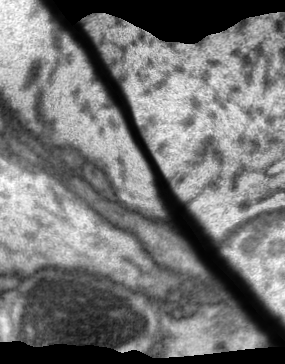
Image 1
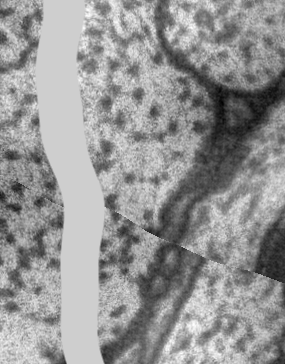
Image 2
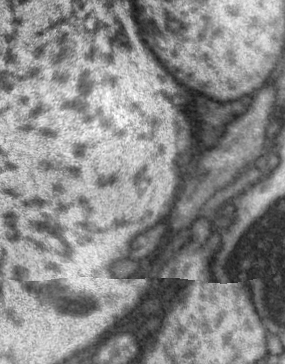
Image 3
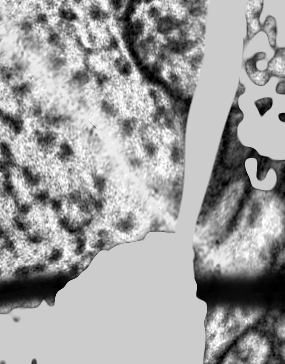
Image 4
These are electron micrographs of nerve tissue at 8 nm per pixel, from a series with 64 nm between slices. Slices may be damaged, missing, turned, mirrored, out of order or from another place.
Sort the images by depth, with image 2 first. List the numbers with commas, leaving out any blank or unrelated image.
2, 4, 1, 3

